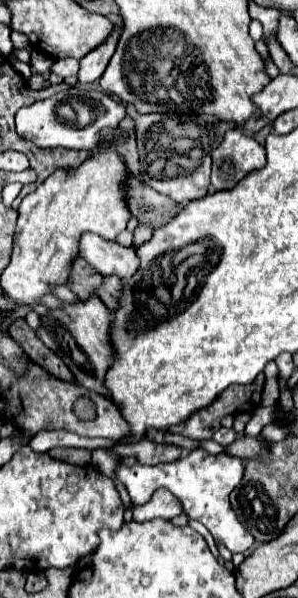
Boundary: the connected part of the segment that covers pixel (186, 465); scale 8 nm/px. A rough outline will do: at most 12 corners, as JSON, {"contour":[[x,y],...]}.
{"contour":[[194,449],[152,467],[120,463],[116,479],[134,505],[164,487],[244,553],[254,537],[228,501],[242,459]]}

